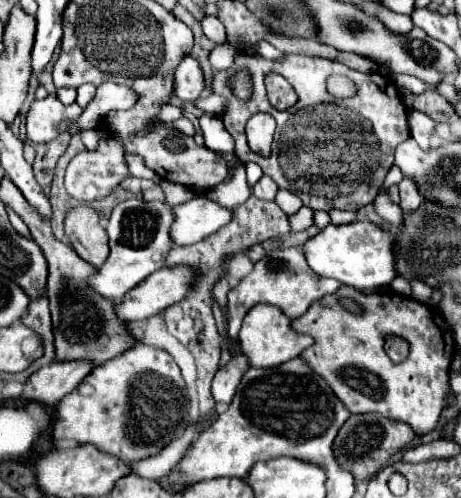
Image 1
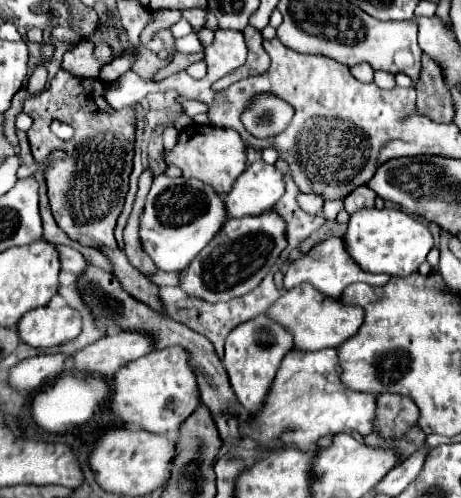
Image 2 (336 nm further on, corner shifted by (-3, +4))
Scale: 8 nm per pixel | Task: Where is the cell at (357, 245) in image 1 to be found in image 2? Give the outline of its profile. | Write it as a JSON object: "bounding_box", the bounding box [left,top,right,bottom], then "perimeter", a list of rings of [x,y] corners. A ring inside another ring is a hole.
{"bounding_box":[345,209,433,277],"perimeter":[[[361,209],[351,215],[345,243],[351,257],[365,271],[405,277],[417,271],[417,267],[427,259],[427,253],[433,249],[433,235],[419,217],[403,213],[401,209]]]}

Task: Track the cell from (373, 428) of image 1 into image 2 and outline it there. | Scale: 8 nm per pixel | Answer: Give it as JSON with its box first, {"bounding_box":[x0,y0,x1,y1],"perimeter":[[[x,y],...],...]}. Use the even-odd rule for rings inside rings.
{"bounding_box":[375,393,419,437],"perimeter":[[[383,393],[377,397],[377,415],[375,429],[383,433],[383,437],[399,437],[411,427],[415,427],[419,419],[419,407],[411,397],[397,393]]]}

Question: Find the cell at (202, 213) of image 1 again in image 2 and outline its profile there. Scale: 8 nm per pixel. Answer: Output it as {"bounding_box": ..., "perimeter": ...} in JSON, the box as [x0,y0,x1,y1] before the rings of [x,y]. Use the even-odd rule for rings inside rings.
{"bounding_box":[225,161,285,217],"perimeter":[[[257,161],[245,169],[235,181],[233,191],[225,199],[229,217],[259,215],[275,207],[285,193],[283,173],[275,165]]]}

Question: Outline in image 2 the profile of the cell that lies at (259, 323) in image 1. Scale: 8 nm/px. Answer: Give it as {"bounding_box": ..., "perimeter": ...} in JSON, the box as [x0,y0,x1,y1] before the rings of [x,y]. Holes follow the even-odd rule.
{"bounding_box":[267,285,363,351],"perimeter":[[[297,285],[295,289],[285,291],[267,311],[267,315],[281,325],[285,325],[295,339],[295,349],[305,349],[305,351],[317,351],[325,347],[339,347],[343,345],[349,337],[353,337],[361,323],[363,323],[363,309],[357,305],[345,305],[341,299],[329,299],[323,297],[323,293],[317,293],[313,285]]]}

